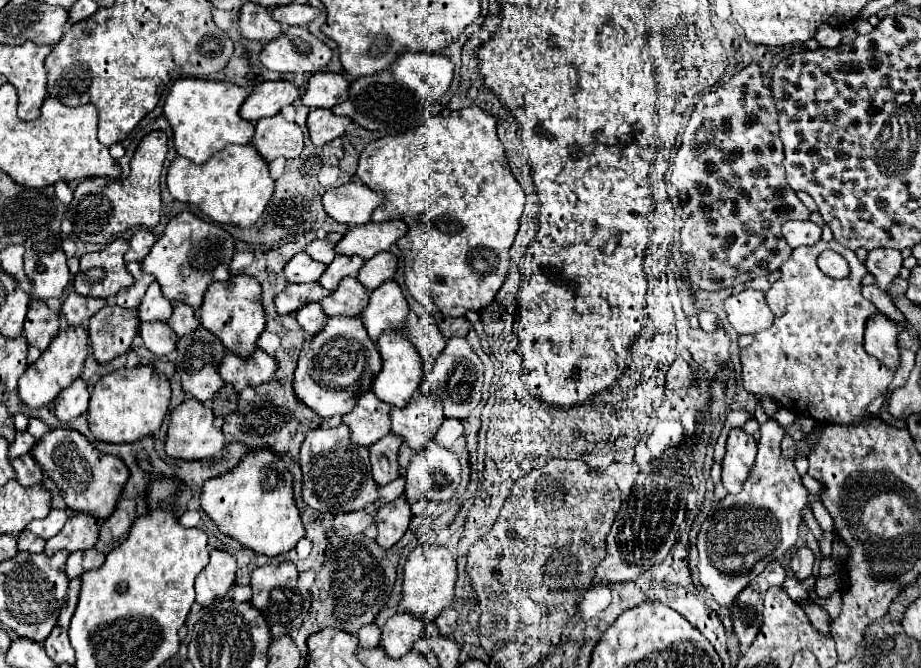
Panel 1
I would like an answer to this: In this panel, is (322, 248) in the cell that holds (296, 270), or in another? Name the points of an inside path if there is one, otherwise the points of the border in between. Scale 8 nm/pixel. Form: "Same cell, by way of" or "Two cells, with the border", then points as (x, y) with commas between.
Two cells, with the border (305, 251), (313, 259), (315, 259), (315, 261), (320, 261), (321, 263), (324, 263), (328, 266)

